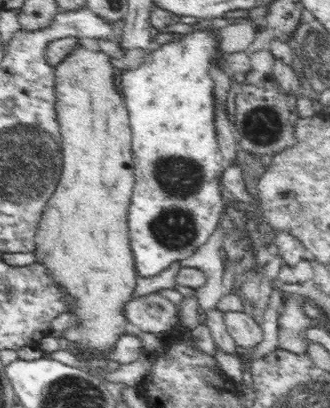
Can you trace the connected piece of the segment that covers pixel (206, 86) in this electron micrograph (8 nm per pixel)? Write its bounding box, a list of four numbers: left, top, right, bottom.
[121,29,228,277]

